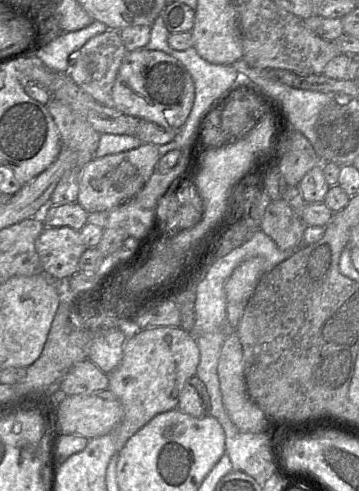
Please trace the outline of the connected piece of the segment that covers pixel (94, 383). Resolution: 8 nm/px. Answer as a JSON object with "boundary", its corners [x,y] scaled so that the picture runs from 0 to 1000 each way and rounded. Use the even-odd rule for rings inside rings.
{"boundary":[[[240,731],[206,743],[164,784],[162,802],[253,804],[301,792],[301,762]]]}

